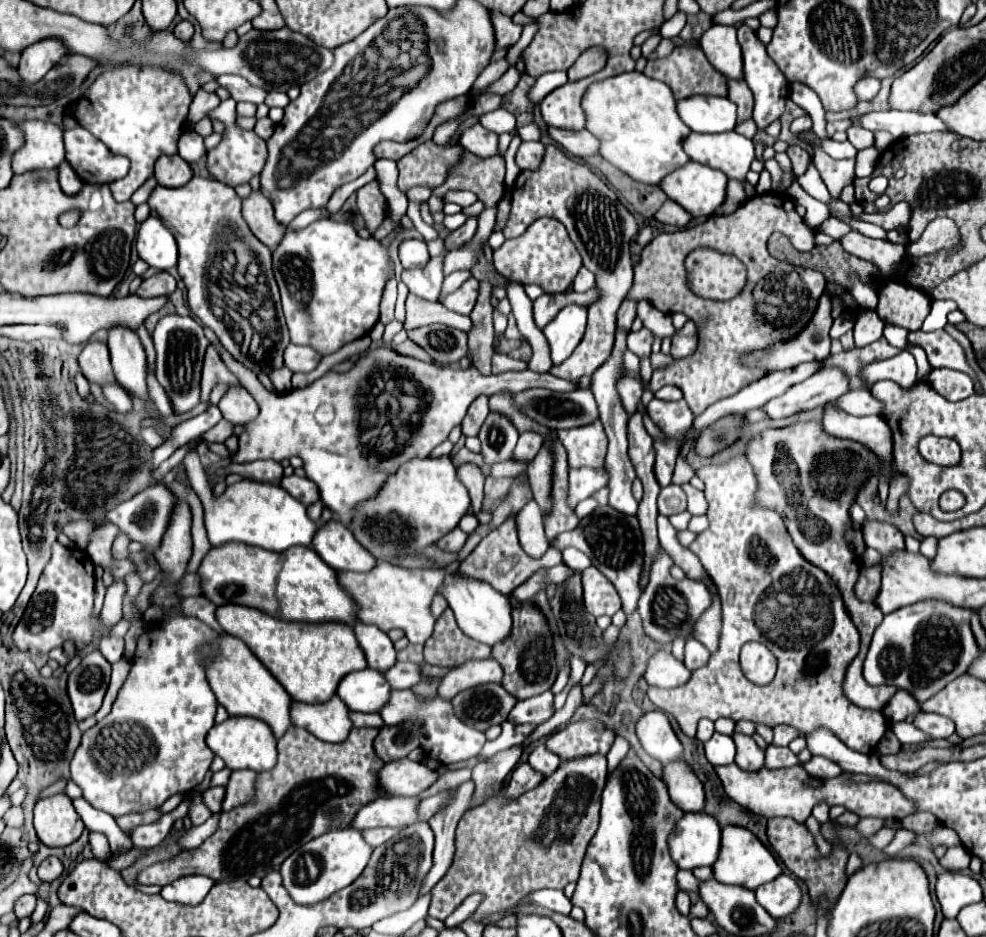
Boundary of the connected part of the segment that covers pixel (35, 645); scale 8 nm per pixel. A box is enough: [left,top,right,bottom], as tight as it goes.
[14,542,100,654]

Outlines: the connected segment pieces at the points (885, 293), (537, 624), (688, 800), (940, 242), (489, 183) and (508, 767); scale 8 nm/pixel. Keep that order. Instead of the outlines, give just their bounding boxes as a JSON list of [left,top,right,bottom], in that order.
[[876,280,930,330],[492,602,558,700],[662,760,704,812],[906,218,962,256],[432,150,504,208],[472,746,522,798]]

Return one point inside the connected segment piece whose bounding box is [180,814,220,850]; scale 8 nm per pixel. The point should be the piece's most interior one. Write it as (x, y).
(195, 836)

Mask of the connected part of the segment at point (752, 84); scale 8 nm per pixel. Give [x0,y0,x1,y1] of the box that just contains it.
[738,24,788,128]

